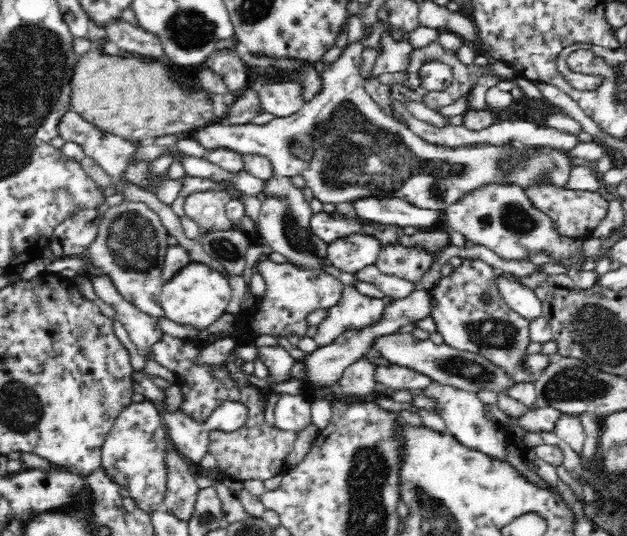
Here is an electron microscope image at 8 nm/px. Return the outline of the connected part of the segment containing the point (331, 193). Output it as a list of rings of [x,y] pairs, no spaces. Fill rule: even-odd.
[[[362,42],[350,43],[334,62],[326,64],[321,73],[323,89],[310,102],[304,103],[298,112],[284,118],[276,117],[262,125],[251,122],[234,125],[215,121],[198,128],[191,137],[202,148],[206,148],[206,152],[226,148],[241,155],[268,157],[278,178],[303,176],[314,197],[323,203],[354,203],[358,199],[376,196],[398,197],[406,198],[420,208],[444,211],[470,190],[493,183],[507,183],[502,171],[496,167],[496,158],[506,154],[502,145],[495,147],[489,144],[471,144],[460,148],[433,145],[423,141],[392,114],[386,114],[364,89],[365,80],[360,75],[360,56],[364,50]]]

